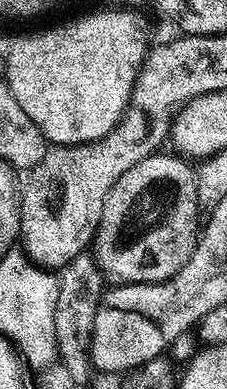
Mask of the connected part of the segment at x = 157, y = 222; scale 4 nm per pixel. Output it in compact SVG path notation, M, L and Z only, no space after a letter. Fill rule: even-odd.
M158 152L144 158L135 168L115 180L115 188L105 201L95 239L95 259L101 270L118 283L163 282L175 276L187 264L199 237L199 210L203 199L197 187L197 171L176 153Z

